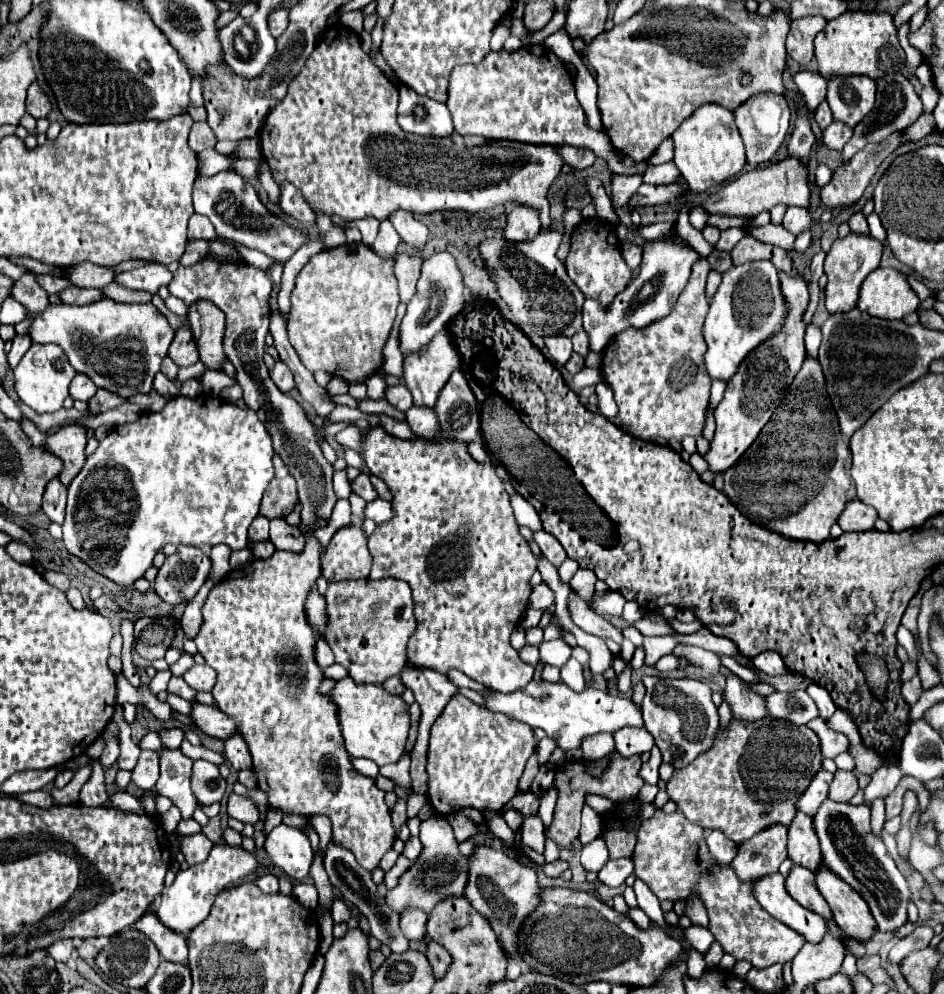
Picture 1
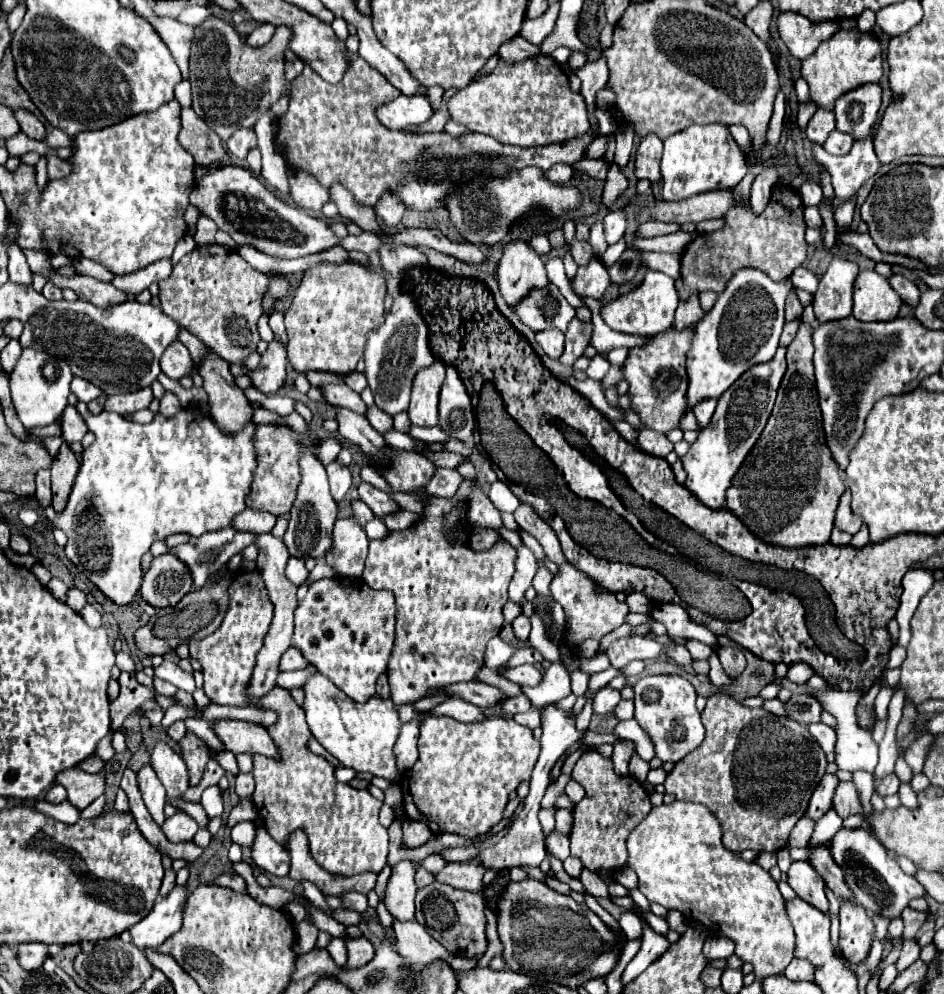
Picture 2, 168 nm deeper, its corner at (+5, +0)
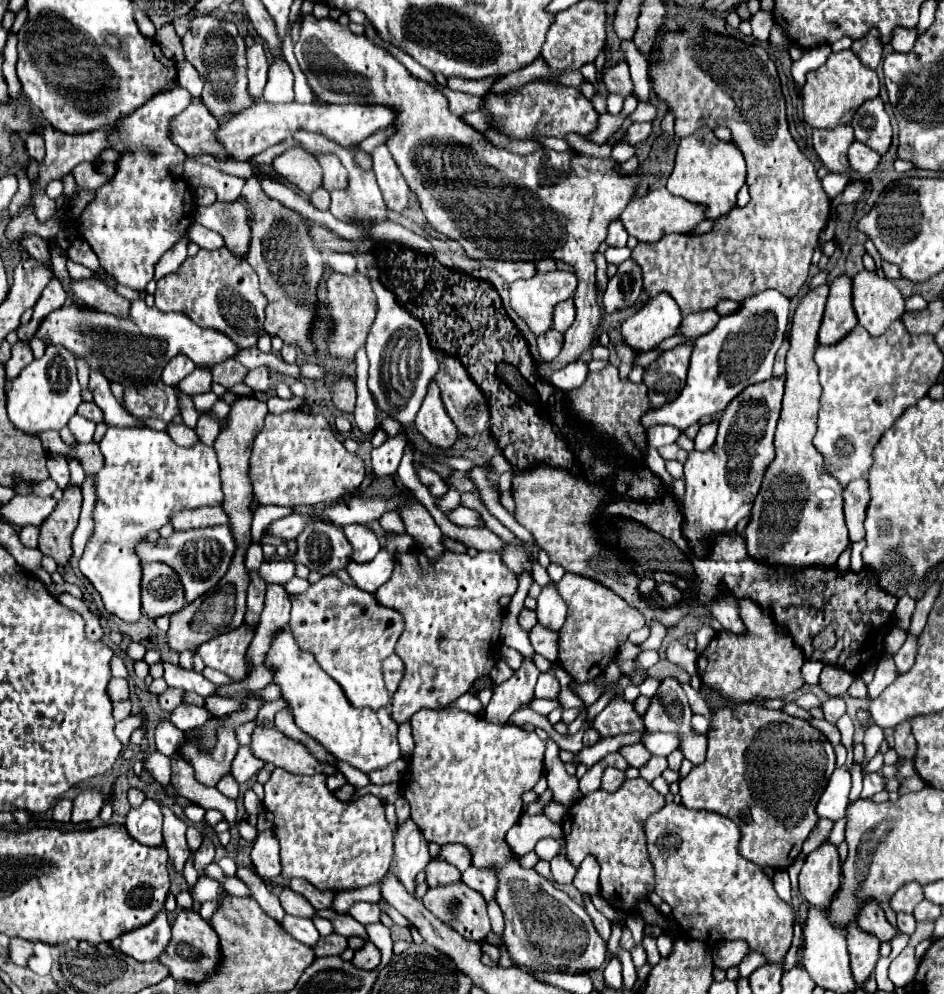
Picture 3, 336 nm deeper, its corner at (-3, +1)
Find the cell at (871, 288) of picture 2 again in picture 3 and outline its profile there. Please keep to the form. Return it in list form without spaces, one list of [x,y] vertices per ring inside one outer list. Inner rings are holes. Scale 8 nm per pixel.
[[[860,271],[852,277],[852,305],[858,323],[874,337],[904,315],[904,297],[898,287],[876,271]]]

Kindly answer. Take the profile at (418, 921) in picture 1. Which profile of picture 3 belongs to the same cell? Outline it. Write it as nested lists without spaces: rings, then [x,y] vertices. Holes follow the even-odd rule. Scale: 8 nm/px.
[[[412,819],[404,825],[396,827],[394,839],[394,855],[396,855],[396,877],[404,883],[404,889],[414,895],[416,891],[416,875],[430,863],[428,841],[416,827]]]

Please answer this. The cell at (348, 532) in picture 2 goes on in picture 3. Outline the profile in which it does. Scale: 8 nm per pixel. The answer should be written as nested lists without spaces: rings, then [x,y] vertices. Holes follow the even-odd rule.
[[[354,523],[352,527],[344,527],[344,535],[348,537],[348,541],[352,545],[352,559],[358,563],[372,561],[376,557],[376,553],[380,551],[380,543],[378,543],[374,531],[368,527],[360,527]]]

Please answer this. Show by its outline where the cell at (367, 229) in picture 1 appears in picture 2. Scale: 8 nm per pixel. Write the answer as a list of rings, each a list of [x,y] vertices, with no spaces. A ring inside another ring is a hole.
[[[278,340],[268,344],[268,350],[262,354],[262,360],[254,372],[250,372],[252,386],[264,394],[278,392],[286,380],[286,350]]]

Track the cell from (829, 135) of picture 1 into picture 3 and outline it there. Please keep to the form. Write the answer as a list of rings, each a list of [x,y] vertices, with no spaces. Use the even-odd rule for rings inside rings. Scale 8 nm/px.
[[[854,141],[852,147],[848,149],[848,161],[850,161],[850,167],[860,171],[860,173],[870,173],[876,163],[880,161],[880,155],[876,151],[872,151],[870,147],[864,147],[864,143],[860,141]]]

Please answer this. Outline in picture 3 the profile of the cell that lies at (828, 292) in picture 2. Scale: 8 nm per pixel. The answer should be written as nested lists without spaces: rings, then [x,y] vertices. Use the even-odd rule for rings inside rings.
[[[840,275],[830,283],[830,295],[826,301],[826,311],[822,319],[822,327],[818,333],[818,343],[836,343],[840,341],[852,327],[858,325],[858,319],[852,311],[852,279],[848,275]]]

